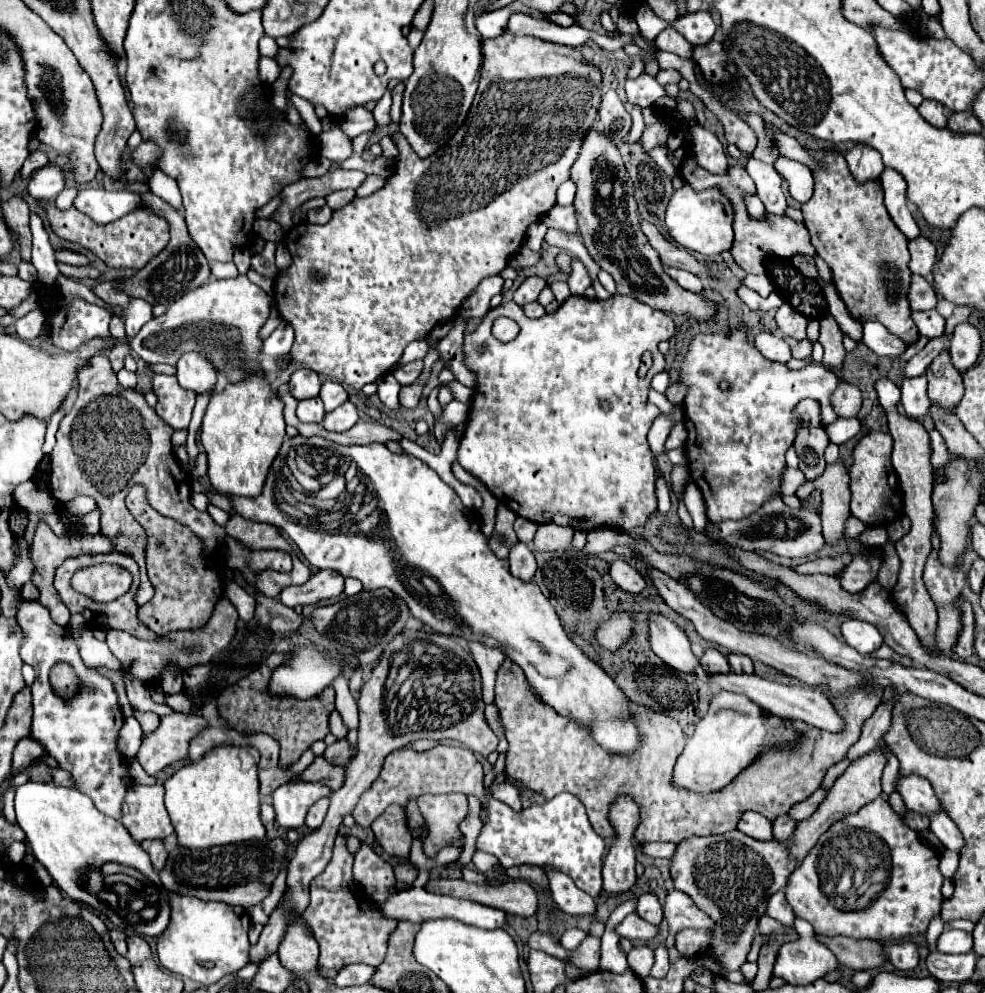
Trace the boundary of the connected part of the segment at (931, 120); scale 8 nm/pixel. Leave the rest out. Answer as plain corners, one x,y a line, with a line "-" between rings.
925,99
921,105
919,105
919,109
917,109
919,113
921,113
921,117
929,123
929,125
933,125
933,127
945,127
947,125
947,115
945,115
945,107
941,107
941,103
929,103
929,99

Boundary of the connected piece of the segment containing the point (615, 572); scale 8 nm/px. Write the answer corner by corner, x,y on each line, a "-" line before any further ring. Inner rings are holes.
615,561
609,573
611,573
611,579
629,593
643,593
647,587
647,577
627,561

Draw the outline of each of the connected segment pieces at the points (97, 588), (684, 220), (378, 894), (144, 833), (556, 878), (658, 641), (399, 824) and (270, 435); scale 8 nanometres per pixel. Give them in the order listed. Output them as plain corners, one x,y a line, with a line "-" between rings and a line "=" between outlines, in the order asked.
93,565
73,577
73,589
97,601
111,601
131,587
131,575
117,565
=
687,183
677,189
667,205
665,225
669,231
669,237
681,245
683,249
697,251
703,255
717,255
723,251
729,251
733,243
733,209
729,207
729,201
721,195
717,189
709,191
693,191
=
361,843
361,849
355,855
353,877
365,887
369,897
373,897
375,901
385,899
385,895
391,895
395,891
393,867
365,843
=
131,785
121,803
123,825
129,829
137,843
145,839
165,839
173,833
167,809
163,805
165,789
155,785
=
550,866
543,867
543,870
549,879
552,897
563,913
595,915
596,905
593,898
578,889
568,875
=
649,613
649,643
651,651
669,667
683,673
695,671
697,659
691,651
687,635
661,613
=
389,805
385,813
371,825
375,839
379,845
389,853
407,859
411,849
411,833
407,831
407,821
403,815
403,809
397,805
=
249,375
249,379
229,383
221,393
215,393
201,423
201,443
209,457
209,479
213,489
223,495
261,495
265,475
281,449
283,437
283,401
265,375

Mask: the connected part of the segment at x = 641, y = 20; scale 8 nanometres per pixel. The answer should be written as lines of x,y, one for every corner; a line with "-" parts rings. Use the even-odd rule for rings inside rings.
641,3
641,5
635,9
633,19
637,21
641,35
647,37
649,41
653,41
653,39
657,37
657,33
661,33
661,31
665,29
665,21
659,19
657,15
653,15
653,11
649,9
647,3

